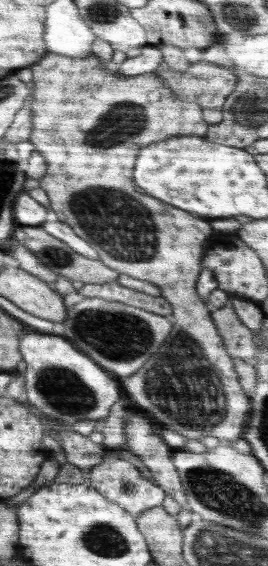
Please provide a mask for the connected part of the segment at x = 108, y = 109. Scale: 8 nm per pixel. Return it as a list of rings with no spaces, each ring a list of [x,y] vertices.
[[[50,53],[50,55],[46,55],[44,59],[40,59],[36,65],[32,65],[32,73],[34,73],[34,105],[32,105],[34,129],[32,130],[30,141],[34,143],[36,151],[40,151],[42,157],[46,159],[46,163],[48,163],[48,171],[46,171],[46,175],[44,175],[38,183],[40,183],[40,189],[44,189],[44,191],[48,193],[50,203],[52,203],[52,209],[54,209],[56,215],[58,215],[58,221],[68,223],[68,225],[74,229],[76,235],[79,235],[81,239],[87,240],[88,244],[92,245],[92,248],[95,249],[98,260],[92,260],[73,250],[71,251],[60,239],[56,239],[56,237],[46,233],[46,231],[40,229],[40,227],[24,227],[24,229],[22,229],[24,235],[18,233],[20,229],[17,229],[17,234],[20,235],[22,244],[26,246],[26,249],[34,252],[42,265],[49,267],[59,276],[67,277],[72,281],[82,281],[84,284],[108,283],[117,280],[119,275],[124,273],[136,279],[149,281],[160,287],[161,296],[172,306],[172,314],[170,316],[172,321],[171,332],[164,340],[164,343],[156,350],[156,353],[152,355],[152,359],[148,359],[148,363],[144,363],[144,367],[138,371],[138,375],[126,377],[126,379],[122,381],[122,385],[124,385],[126,393],[132,397],[132,401],[134,401],[138,407],[146,409],[146,411],[148,411],[156,421],[160,421],[166,429],[172,429],[172,431],[176,431],[176,433],[180,433],[180,435],[184,435],[184,437],[188,437],[188,439],[200,440],[202,437],[216,437],[216,439],[219,439],[223,443],[236,441],[236,439],[242,438],[242,431],[244,431],[247,425],[249,414],[251,413],[251,399],[247,395],[244,395],[244,390],[240,385],[239,377],[233,366],[234,359],[232,359],[231,355],[226,351],[223,339],[217,332],[217,327],[212,323],[210,312],[206,308],[205,301],[198,295],[197,279],[201,272],[204,247],[212,240],[214,232],[223,230],[229,233],[236,232],[241,224],[233,218],[220,218],[216,221],[208,221],[208,223],[206,223],[204,219],[194,217],[194,215],[190,215],[190,213],[186,213],[186,211],[180,211],[180,209],[176,209],[176,207],[170,207],[168,203],[162,203],[160,199],[154,199],[154,197],[150,197],[150,195],[138,193],[138,191],[136,191],[138,187],[136,187],[134,181],[132,181],[132,169],[134,169],[134,161],[136,161],[140,147],[149,146],[154,142],[162,142],[167,140],[168,137],[176,138],[178,136],[191,135],[205,136],[209,130],[210,124],[203,117],[202,108],[199,105],[180,101],[174,95],[174,92],[170,91],[171,87],[166,87],[166,85],[172,85],[171,83],[160,83],[160,79],[154,77],[152,73],[144,73],[144,75],[136,75],[136,77],[122,77],[122,79],[120,79],[120,77],[114,75],[114,71],[102,69],[102,67],[98,65],[98,57],[93,53],[87,55],[87,57],[88,59],[84,59],[84,57],[74,59],[74,57],[64,57],[64,55],[54,55],[54,53]]]

